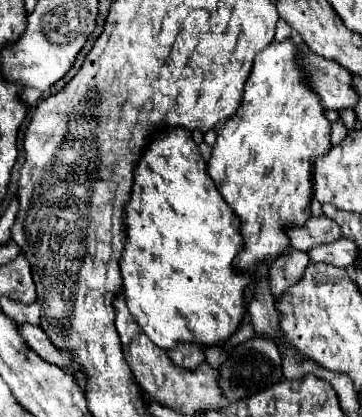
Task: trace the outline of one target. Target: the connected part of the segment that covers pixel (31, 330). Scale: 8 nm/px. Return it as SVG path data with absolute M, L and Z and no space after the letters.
M23 324L19 326L19 334L21 338L25 340L25 344L35 352L39 354L45 362L51 362L59 368L67 368L69 362L71 362L71 356L67 352L59 352L47 338L47 334L43 332L40 326L33 326L31 324Z

